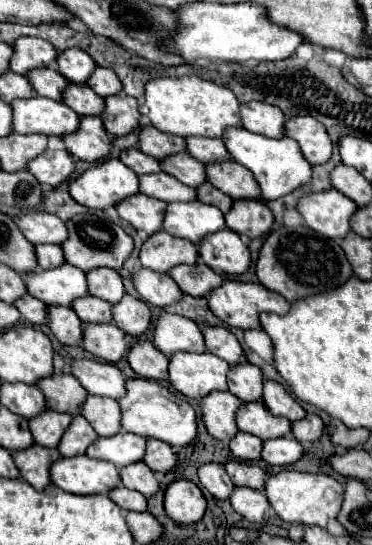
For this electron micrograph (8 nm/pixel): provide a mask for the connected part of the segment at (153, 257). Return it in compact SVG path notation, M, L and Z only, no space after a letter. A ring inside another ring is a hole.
M159 231L143 243L139 259L143 267L155 273L167 273L177 265L197 265L199 251L189 241L183 241L179 237L171 237L165 231Z

